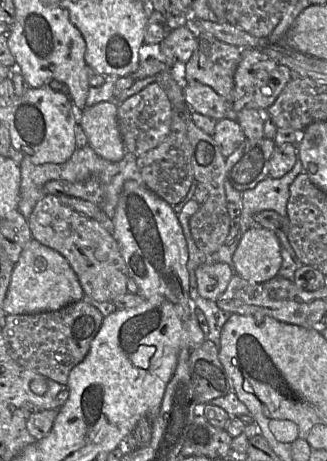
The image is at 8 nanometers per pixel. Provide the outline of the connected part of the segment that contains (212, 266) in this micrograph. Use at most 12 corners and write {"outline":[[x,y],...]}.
{"outline":[[226,263],[196,269],[199,294],[212,301],[226,290],[234,270]]}

